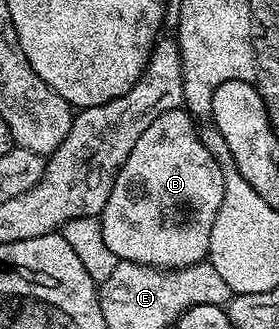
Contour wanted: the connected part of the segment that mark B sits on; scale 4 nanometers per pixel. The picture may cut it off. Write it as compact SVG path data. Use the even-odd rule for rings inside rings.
M183 108L169 110L169 114L161 114L161 118L157 118L157 122L153 122L153 126L149 126L149 130L145 130L145 134L141 134L141 138L137 138L137 146L133 146L133 150L129 150L129 158L125 158L125 162L115 176L109 194L109 202L105 202L105 210L101 217L101 234L105 238L105 246L109 246L109 250L113 250L113 254L118 260L128 260L157 269L183 268L206 261L209 250L209 233L213 230L213 218L217 218L217 209L221 206L222 193L223 175L213 154L209 154L209 150L205 150L205 146L201 146L199 129L191 113Z

